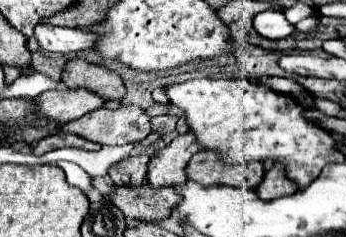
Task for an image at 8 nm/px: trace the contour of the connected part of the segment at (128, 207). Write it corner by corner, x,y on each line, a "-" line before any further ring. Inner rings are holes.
151,185
141,187
115,187
111,195
113,205
117,205
125,217
139,221
161,221
167,219
175,207
183,201
175,189
151,189

